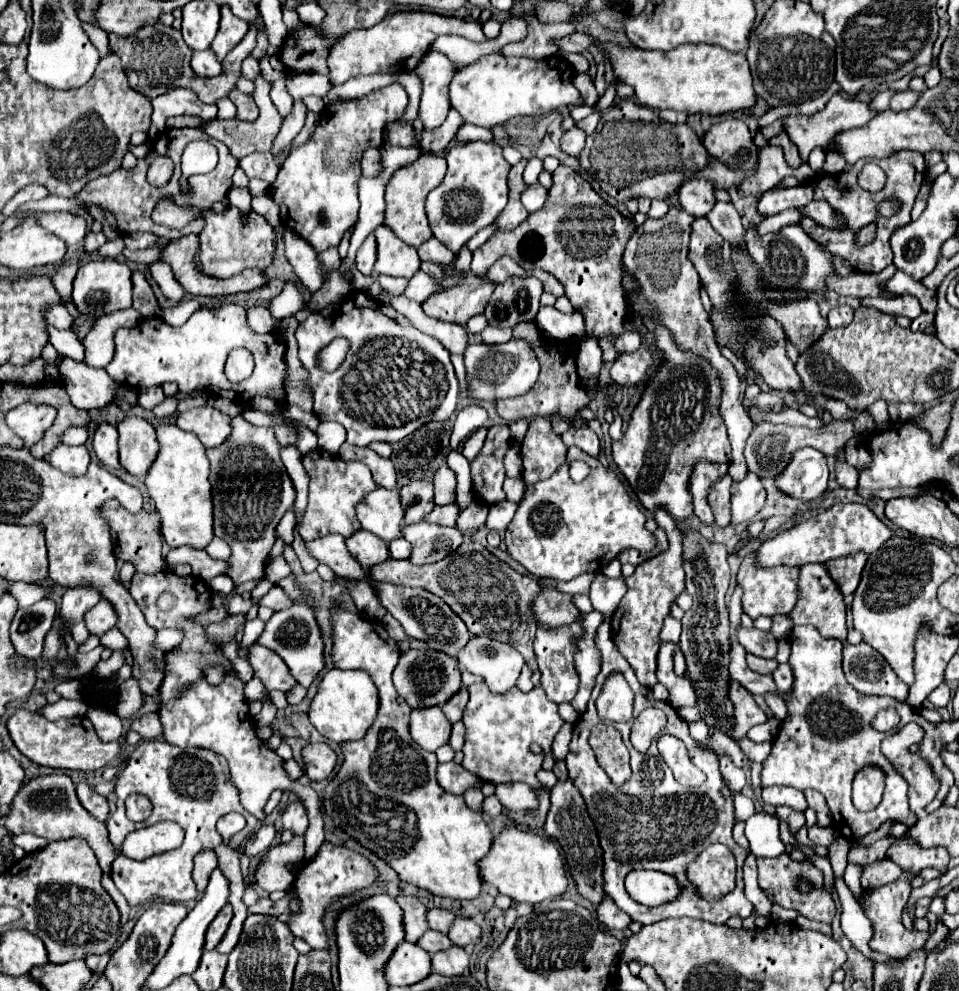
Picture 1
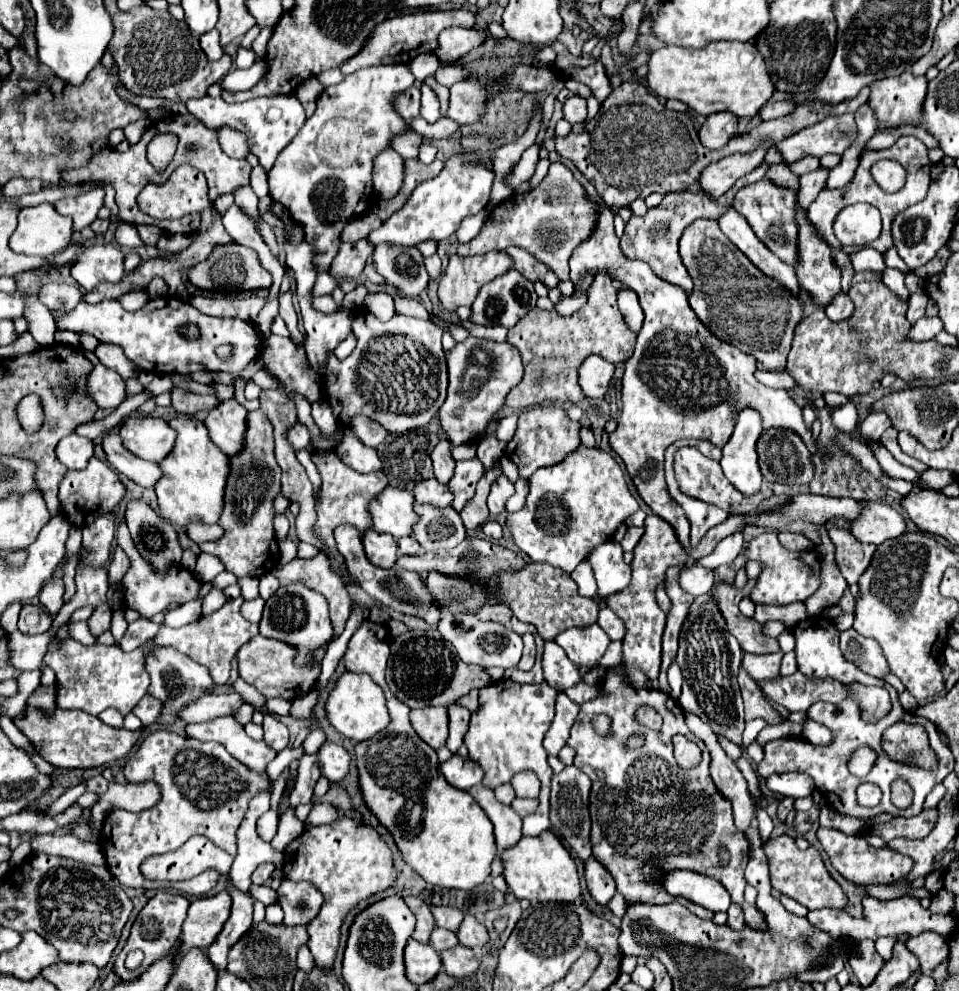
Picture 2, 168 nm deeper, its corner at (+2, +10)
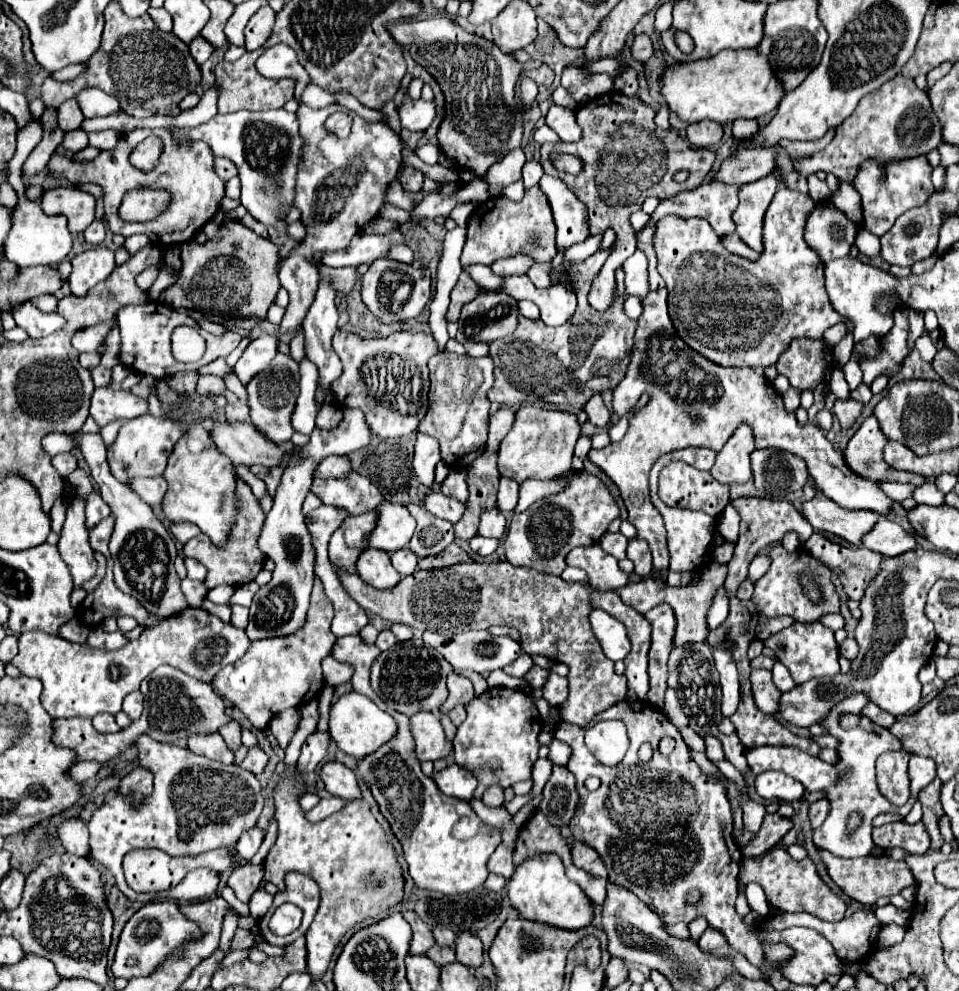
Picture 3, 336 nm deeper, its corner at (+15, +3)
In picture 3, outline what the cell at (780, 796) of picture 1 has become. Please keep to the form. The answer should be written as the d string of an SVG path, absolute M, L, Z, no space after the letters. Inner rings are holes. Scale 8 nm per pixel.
M765 771L757 775L755 789L767 801L787 801L787 803L801 799L805 793L799 781L781 771Z

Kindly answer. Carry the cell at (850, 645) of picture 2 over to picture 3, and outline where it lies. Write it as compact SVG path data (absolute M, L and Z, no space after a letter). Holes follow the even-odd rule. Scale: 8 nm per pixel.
M847 637L847 639L839 645L839 651L841 651L841 655L843 655L843 657L847 657L847 659L851 661L853 657L857 657L857 651L859 651L857 641L855 641L855 639L851 639L851 637Z

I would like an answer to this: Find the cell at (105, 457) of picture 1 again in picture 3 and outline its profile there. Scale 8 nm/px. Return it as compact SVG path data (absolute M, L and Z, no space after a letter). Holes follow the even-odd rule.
M153 477L153 479L133 479L131 489L149 505L161 505L165 491L167 491L167 481L163 477Z

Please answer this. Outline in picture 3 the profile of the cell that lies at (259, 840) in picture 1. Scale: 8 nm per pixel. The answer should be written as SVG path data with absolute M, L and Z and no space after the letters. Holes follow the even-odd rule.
M253 827L253 829L249 829L249 833L243 833L241 835L241 841L237 843L235 849L237 849L237 853L239 853L241 859L251 861L253 855L257 853L261 841L263 841L263 833L257 827Z

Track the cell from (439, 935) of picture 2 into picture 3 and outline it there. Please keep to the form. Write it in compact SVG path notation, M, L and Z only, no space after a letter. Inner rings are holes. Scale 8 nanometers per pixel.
M433 945L433 949L429 949L427 955L429 955L439 967L457 961L457 957L455 957L455 949L445 949L445 947L439 947L439 945Z

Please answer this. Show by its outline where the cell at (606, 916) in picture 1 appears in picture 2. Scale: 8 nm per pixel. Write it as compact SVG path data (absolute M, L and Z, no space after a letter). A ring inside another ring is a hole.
M590 856L590 862L584 864L586 866L586 884L588 884L588 892L592 894L592 898L600 904L606 906L612 896L616 894L616 886L614 880L610 878L610 874L606 872L606 868L594 860L594 856Z

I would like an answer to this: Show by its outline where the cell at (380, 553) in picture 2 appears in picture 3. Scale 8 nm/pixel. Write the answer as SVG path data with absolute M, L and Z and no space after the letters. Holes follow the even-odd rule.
M371 547L361 553L357 561L357 575L375 589L393 589L401 581L401 575L391 565L389 553L381 553L381 549Z

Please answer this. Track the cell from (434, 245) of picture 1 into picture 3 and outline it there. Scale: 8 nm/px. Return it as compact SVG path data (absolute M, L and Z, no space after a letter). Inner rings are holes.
M393 245L387 255L387 259L397 259L397 261L403 261L403 263L411 263L413 261L413 251L407 247L407 245Z

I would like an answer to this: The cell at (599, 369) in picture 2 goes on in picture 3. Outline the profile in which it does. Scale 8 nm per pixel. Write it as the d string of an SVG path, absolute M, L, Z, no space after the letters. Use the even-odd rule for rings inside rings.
M601 395L591 397L589 403L585 405L585 411L587 411L587 415L589 415L589 423L591 423L591 425L595 425L595 427L607 427L607 425L609 425L611 415L609 415L607 407L603 405Z

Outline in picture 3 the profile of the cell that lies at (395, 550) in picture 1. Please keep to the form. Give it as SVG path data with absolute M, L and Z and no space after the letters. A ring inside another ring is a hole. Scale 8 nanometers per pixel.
M405 547L405 549L397 551L397 553L393 553L391 555L391 561L393 561L393 567L399 571L399 575L401 577L407 577L407 575L411 575L411 573L417 571L419 557L409 547Z

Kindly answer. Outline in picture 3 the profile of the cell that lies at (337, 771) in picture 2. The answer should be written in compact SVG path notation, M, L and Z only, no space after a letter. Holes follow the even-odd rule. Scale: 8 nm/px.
M339 761L325 763L321 769L321 779L325 783L325 789L335 797L341 797L347 801L355 801L363 797L361 787L357 783L357 775Z

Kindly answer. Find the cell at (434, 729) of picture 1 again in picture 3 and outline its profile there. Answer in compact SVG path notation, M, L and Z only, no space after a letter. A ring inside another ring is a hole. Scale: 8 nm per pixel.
M417 713L411 717L411 729L415 735L415 751L419 761L437 761L449 757L453 745L445 737L443 725L433 713Z

